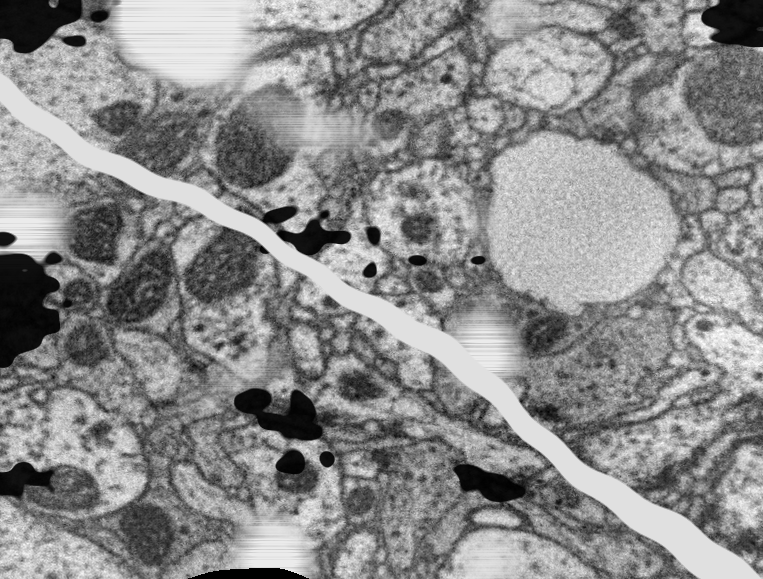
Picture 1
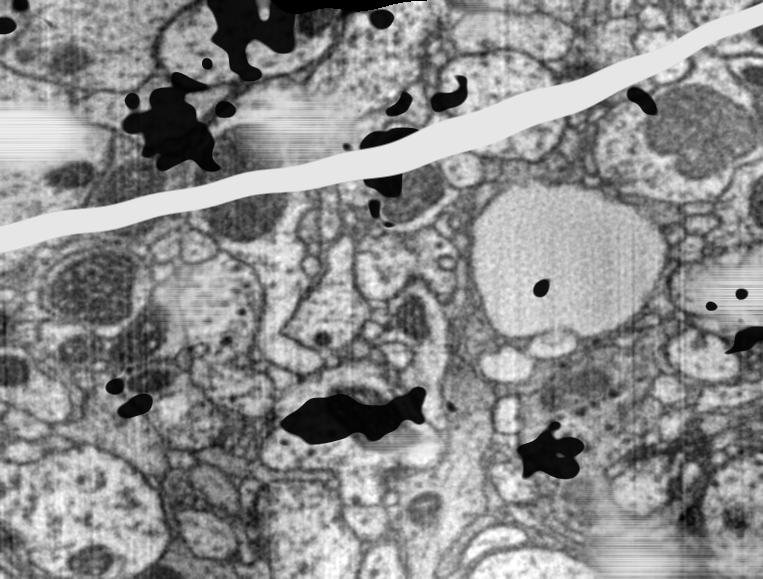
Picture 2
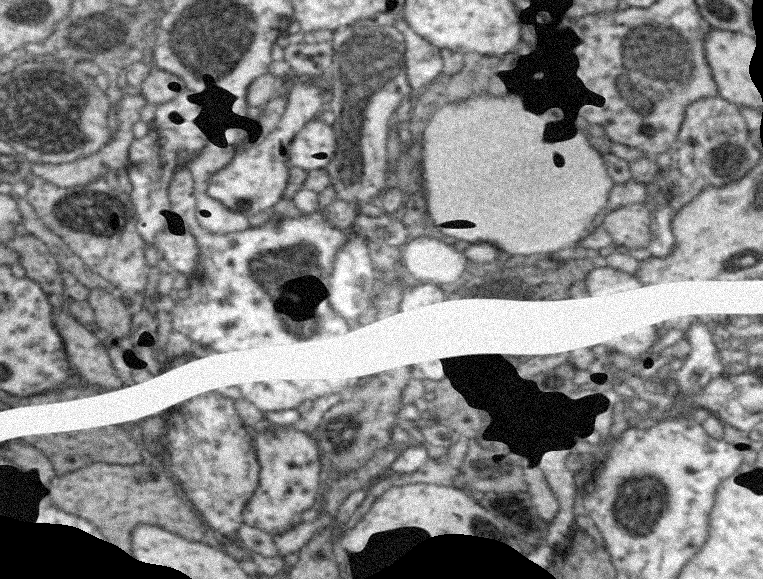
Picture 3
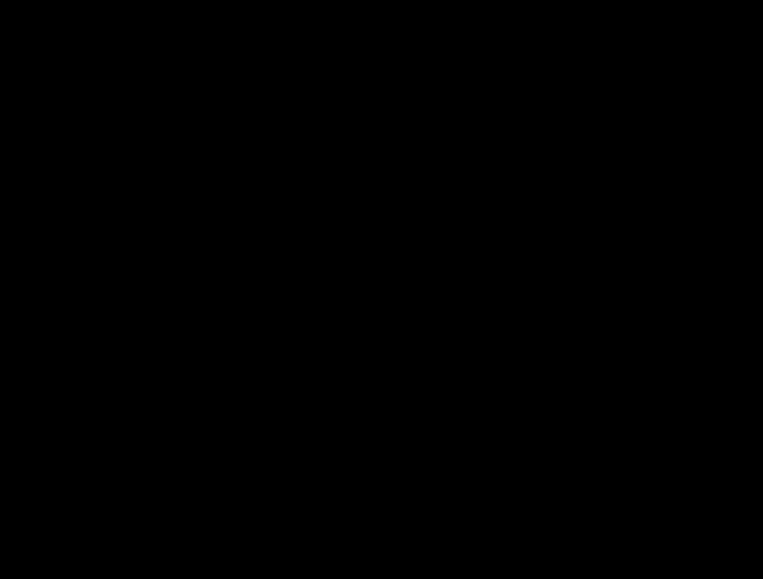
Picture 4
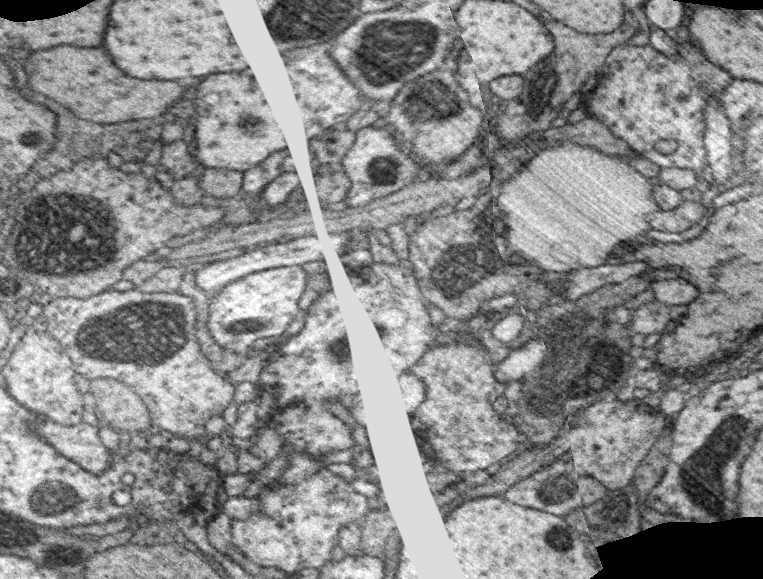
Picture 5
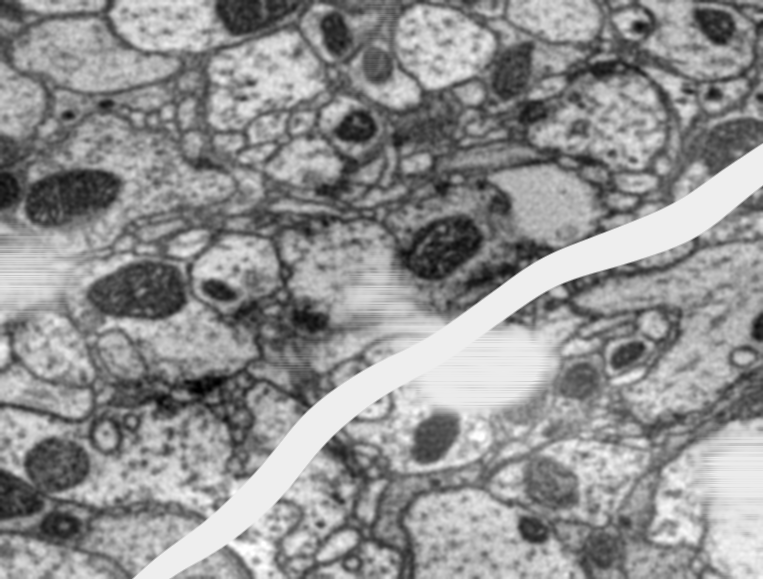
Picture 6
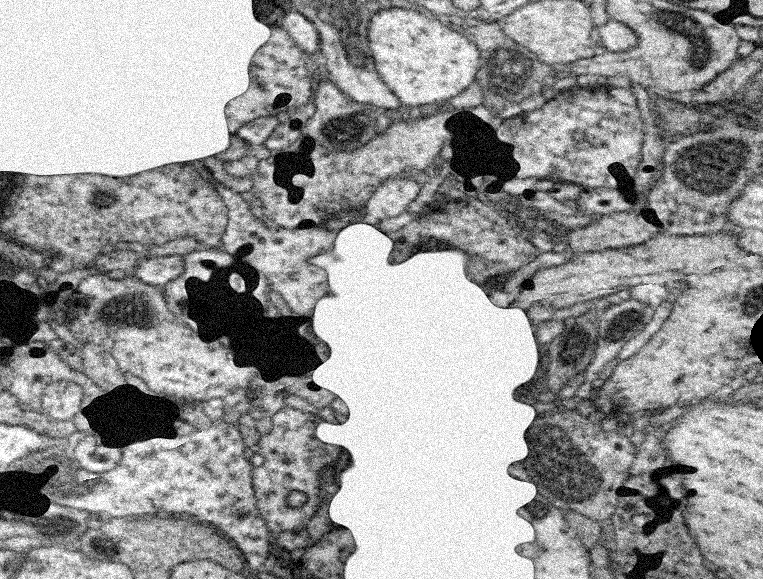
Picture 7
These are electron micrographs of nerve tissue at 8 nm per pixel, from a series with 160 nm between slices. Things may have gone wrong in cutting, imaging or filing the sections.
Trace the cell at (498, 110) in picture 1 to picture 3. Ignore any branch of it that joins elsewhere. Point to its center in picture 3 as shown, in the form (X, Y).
(424, 62)

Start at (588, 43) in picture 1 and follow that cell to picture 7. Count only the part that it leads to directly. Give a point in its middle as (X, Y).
(423, 61)

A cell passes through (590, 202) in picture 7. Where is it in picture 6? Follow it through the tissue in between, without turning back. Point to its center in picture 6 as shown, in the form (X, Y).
(635, 183)

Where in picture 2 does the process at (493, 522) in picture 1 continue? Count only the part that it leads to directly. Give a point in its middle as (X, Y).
(499, 537)

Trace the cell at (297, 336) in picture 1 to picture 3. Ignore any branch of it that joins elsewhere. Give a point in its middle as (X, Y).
(218, 38)

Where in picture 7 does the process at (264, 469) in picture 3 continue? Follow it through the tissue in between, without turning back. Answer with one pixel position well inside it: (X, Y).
(301, 446)

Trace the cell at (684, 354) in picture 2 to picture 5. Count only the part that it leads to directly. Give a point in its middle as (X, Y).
(679, 291)

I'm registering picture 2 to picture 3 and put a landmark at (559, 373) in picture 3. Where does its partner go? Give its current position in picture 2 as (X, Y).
(626, 399)

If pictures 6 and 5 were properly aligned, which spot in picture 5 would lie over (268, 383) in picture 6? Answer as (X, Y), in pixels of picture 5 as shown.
(260, 421)

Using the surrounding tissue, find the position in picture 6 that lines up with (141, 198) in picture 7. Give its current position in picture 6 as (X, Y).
(147, 182)

